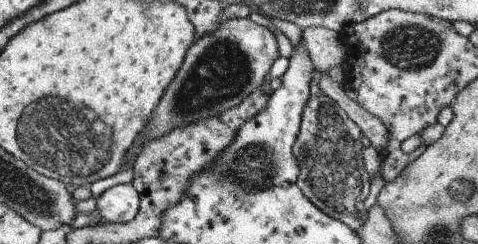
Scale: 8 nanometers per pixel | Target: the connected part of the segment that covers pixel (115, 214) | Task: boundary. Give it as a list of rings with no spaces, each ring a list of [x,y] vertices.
[[[131,183],[112,186],[96,198],[96,213],[107,223],[127,223],[138,212],[139,196]]]

